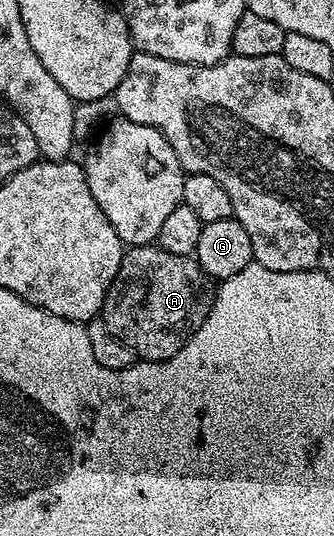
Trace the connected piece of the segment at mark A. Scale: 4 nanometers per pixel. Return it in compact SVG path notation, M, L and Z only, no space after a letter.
M158 245L128 247L118 265L118 273L104 298L102 322L106 330L122 345L126 345L137 360L157 363L174 357L178 349L188 344L189 337L204 324L210 306L210 287L204 271L191 255L166 253Z

